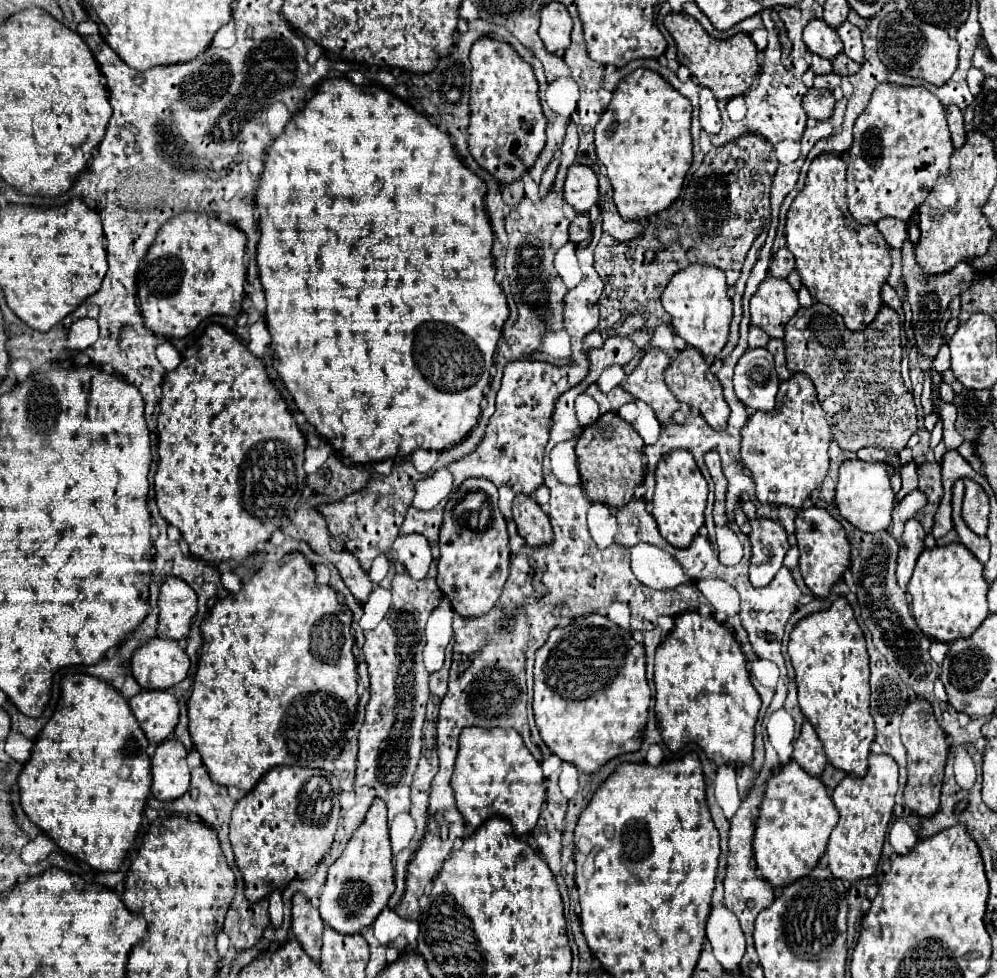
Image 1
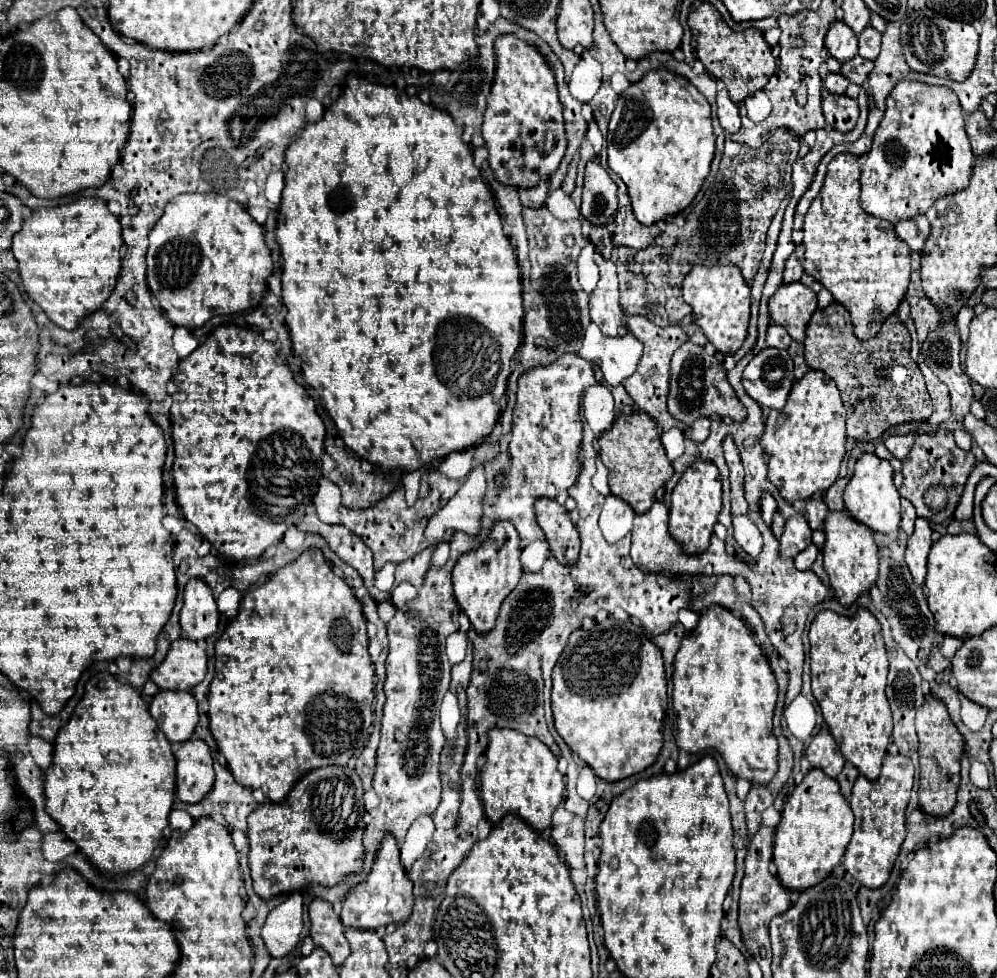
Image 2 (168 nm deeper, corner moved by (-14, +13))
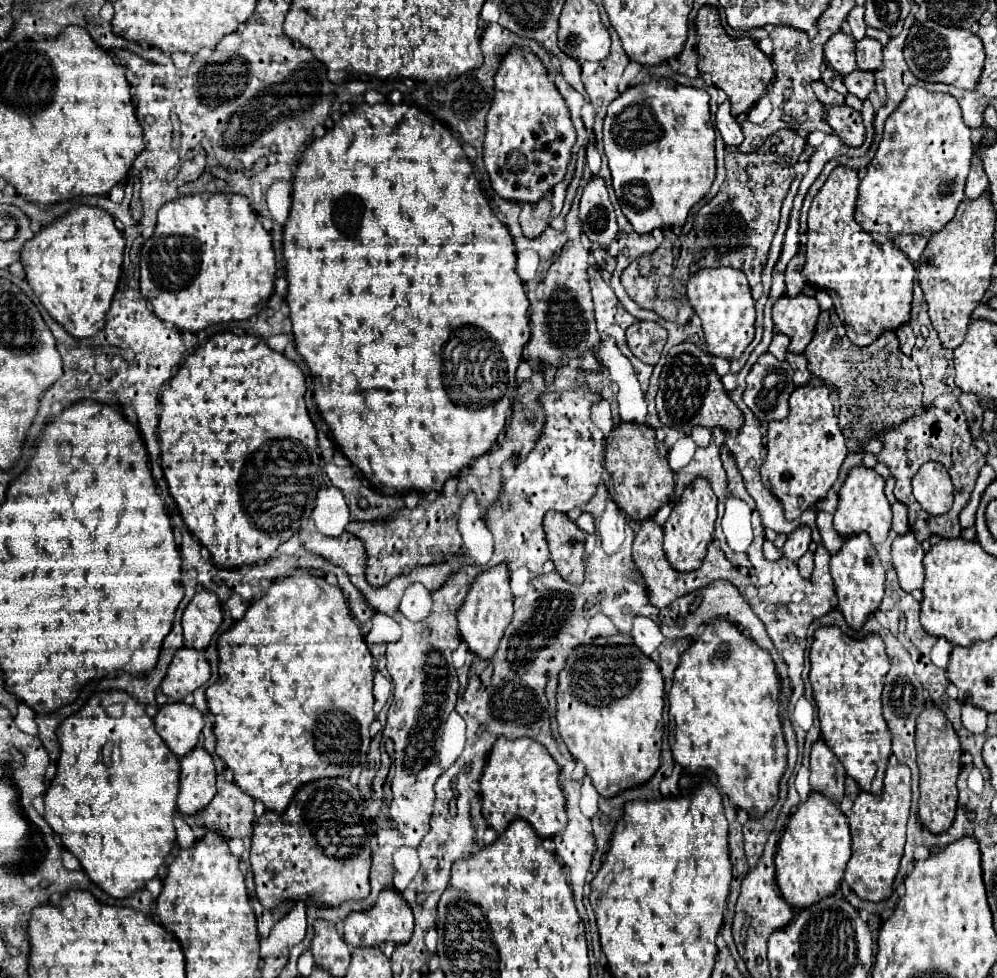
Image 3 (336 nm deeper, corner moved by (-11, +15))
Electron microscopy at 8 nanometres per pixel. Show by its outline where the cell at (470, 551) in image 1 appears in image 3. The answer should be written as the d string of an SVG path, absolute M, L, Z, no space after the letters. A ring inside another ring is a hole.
M504 564L482 572L474 580L474 584L458 612L458 622L460 622L460 638L466 642L468 650L474 652L482 660L490 660L494 656L494 652L498 650L498 642L502 640L504 630L512 622L510 572L508 572L508 568L504 568Z

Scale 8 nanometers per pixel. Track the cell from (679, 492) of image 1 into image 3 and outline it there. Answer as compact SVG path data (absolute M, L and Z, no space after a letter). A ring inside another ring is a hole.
M696 478L682 494L680 502L674 506L668 522L664 524L664 552L670 566L678 572L692 572L700 568L706 548L714 536L716 522L716 496L704 478Z

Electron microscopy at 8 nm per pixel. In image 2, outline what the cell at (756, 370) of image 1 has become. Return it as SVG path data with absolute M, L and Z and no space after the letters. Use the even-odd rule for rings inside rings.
M769 346L763 348L743 372L747 394L771 410L783 410L793 380L793 360L789 352Z

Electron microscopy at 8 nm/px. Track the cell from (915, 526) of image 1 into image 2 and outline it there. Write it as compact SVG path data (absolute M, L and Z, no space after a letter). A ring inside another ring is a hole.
M917 518L915 532L907 540L907 552L905 562L913 574L915 584L923 586L925 580L925 566L927 566L927 554L931 548L931 526L927 518Z

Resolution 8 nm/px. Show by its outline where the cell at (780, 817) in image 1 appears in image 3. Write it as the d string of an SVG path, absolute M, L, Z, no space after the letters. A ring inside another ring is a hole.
M812 792L810 798L796 808L790 816L790 824L782 834L776 854L776 884L782 898L792 908L808 908L826 896L832 896L842 878L846 864L850 860L850 830L846 816L828 798Z

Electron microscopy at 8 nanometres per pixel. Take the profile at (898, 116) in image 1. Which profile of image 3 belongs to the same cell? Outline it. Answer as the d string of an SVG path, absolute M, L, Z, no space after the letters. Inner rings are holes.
M910 86L900 106L888 116L884 126L884 140L878 146L876 160L866 170L860 182L860 196L854 220L864 232L884 234L890 240L898 234L924 234L940 232L954 216L958 204L964 200L964 184L970 170L974 148L972 130L964 124L958 102L948 94L926 92L920 86Z

